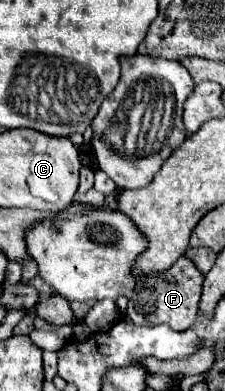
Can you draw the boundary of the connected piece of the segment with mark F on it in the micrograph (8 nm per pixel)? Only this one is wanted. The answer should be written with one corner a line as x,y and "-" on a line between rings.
184,254
167,270
159,276
147,276
143,282
137,284
133,294
129,296
127,318
137,326
157,326
157,324
171,324
173,330
183,332
197,320
197,306
201,298
203,274
197,266

